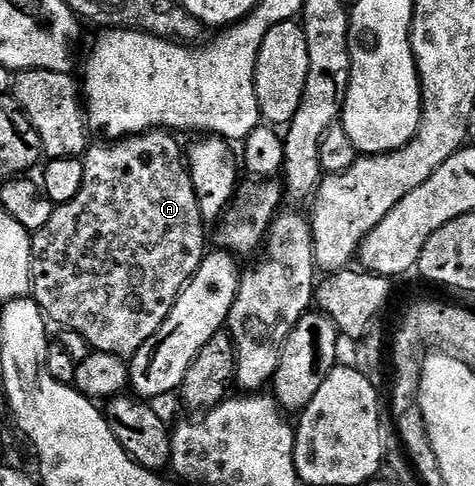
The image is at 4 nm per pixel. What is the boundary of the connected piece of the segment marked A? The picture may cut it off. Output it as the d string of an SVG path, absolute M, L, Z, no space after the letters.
M149 130L145 134L131 134L128 138L109 140L104 144L94 145L85 151L83 165L85 171L81 177L81 187L70 202L62 202L54 209L51 220L43 224L43 228L32 235L31 244L31 284L29 285L31 297L37 307L45 313L50 323L58 322L65 330L74 330L87 340L90 351L111 352L115 356L129 360L151 336L155 336L157 329L167 320L175 300L183 292L185 285L193 279L193 274L205 259L206 222L201 219L199 200L193 187L193 181L187 169L186 159L183 157L183 146L176 142L174 135L168 130Z

